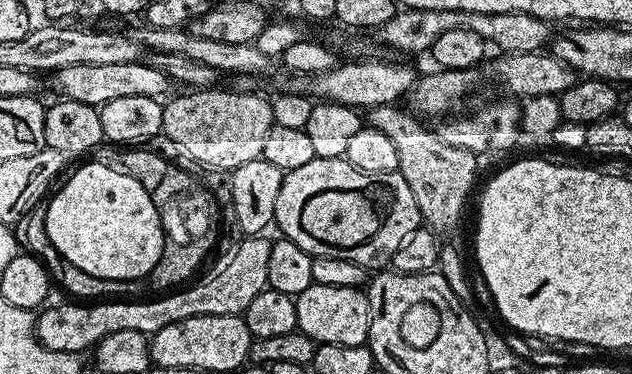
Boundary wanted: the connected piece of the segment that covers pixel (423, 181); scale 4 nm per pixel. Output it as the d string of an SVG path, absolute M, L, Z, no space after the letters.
M399 104L372 106L366 111L366 121L377 132L385 132L385 136L393 140L399 161L397 172L405 176L405 184L409 184L413 200L417 200L420 219L436 232L451 230L463 218L467 197L475 186L480 159L465 148L445 144L432 129L426 130L410 109L402 110L401 107Z

